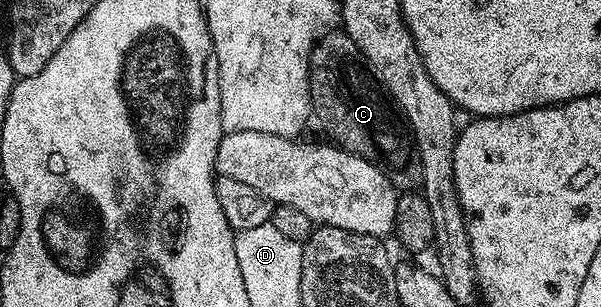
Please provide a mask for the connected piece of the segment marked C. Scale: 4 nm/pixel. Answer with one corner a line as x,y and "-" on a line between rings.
333,31
320,38
312,49
308,60
308,86
310,87
310,99
312,100
312,113
320,120
320,125
329,133
331,140
339,148
347,153
358,155
366,159
397,191
416,191
422,183
422,159
416,150
416,140
412,137
412,130
404,119
404,114
396,108
391,97
384,92
376,76
369,73
364,56
358,51
358,47
343,31

